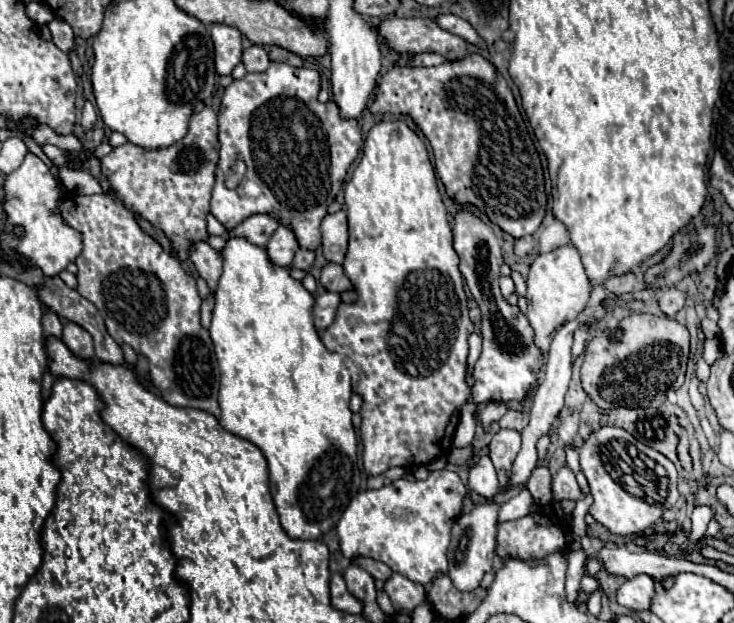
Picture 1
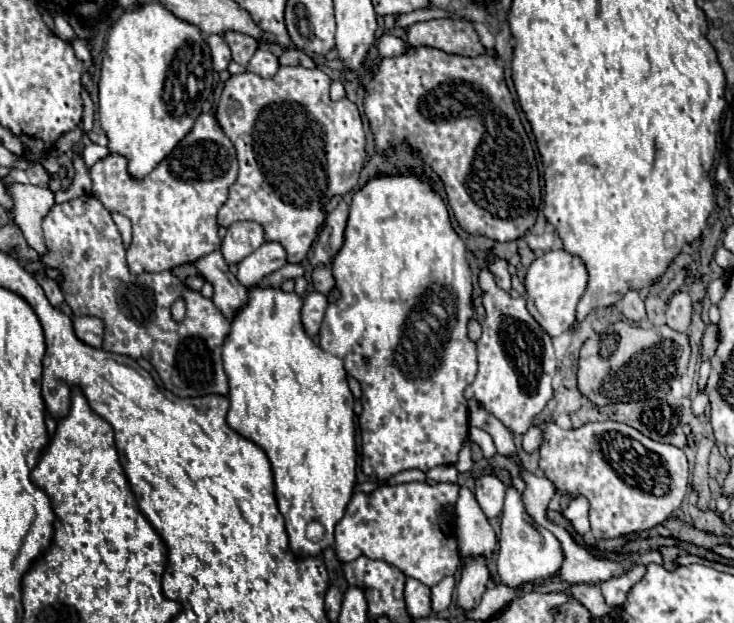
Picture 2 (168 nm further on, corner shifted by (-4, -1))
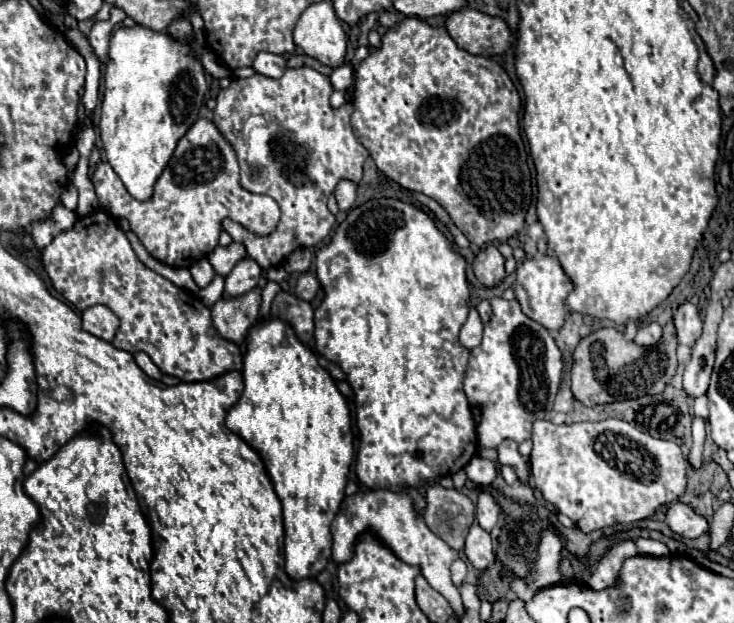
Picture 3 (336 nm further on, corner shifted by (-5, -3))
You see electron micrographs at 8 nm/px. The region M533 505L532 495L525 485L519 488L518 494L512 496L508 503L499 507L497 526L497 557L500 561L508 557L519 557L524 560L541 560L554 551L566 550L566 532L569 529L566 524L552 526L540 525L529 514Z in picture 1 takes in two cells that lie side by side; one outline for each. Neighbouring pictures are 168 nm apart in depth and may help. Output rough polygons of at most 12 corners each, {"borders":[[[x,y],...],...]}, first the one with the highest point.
{"borders":[[[525,485],[499,507],[497,524],[529,514],[532,495]],[[530,514],[497,526],[497,557],[541,560],[566,550],[566,524]]]}

